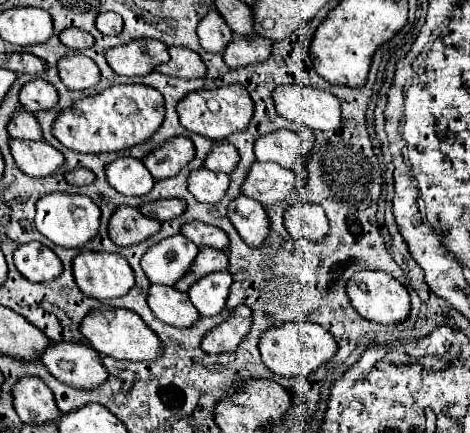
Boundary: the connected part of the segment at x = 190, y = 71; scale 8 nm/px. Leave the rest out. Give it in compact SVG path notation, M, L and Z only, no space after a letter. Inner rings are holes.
M170 48L170 60L162 66L156 66L154 70L166 76L176 76L176 78L184 78L184 80L192 80L192 78L204 78L206 76L206 66L202 62L202 58L186 48Z

